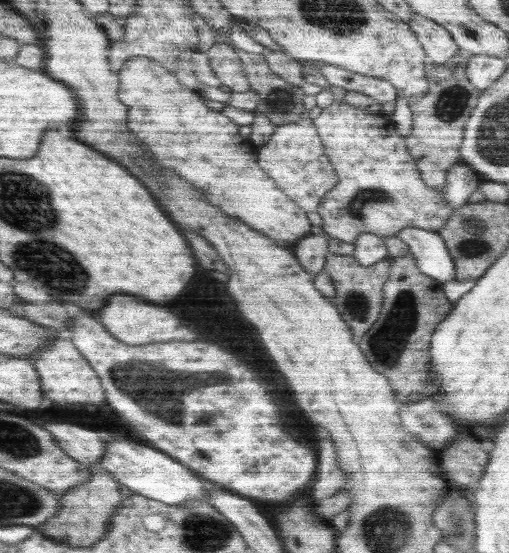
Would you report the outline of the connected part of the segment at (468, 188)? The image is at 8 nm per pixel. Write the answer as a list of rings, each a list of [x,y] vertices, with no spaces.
[[[462,161],[448,169],[442,192],[453,212],[469,203],[470,196],[478,192],[479,183],[476,171]]]

